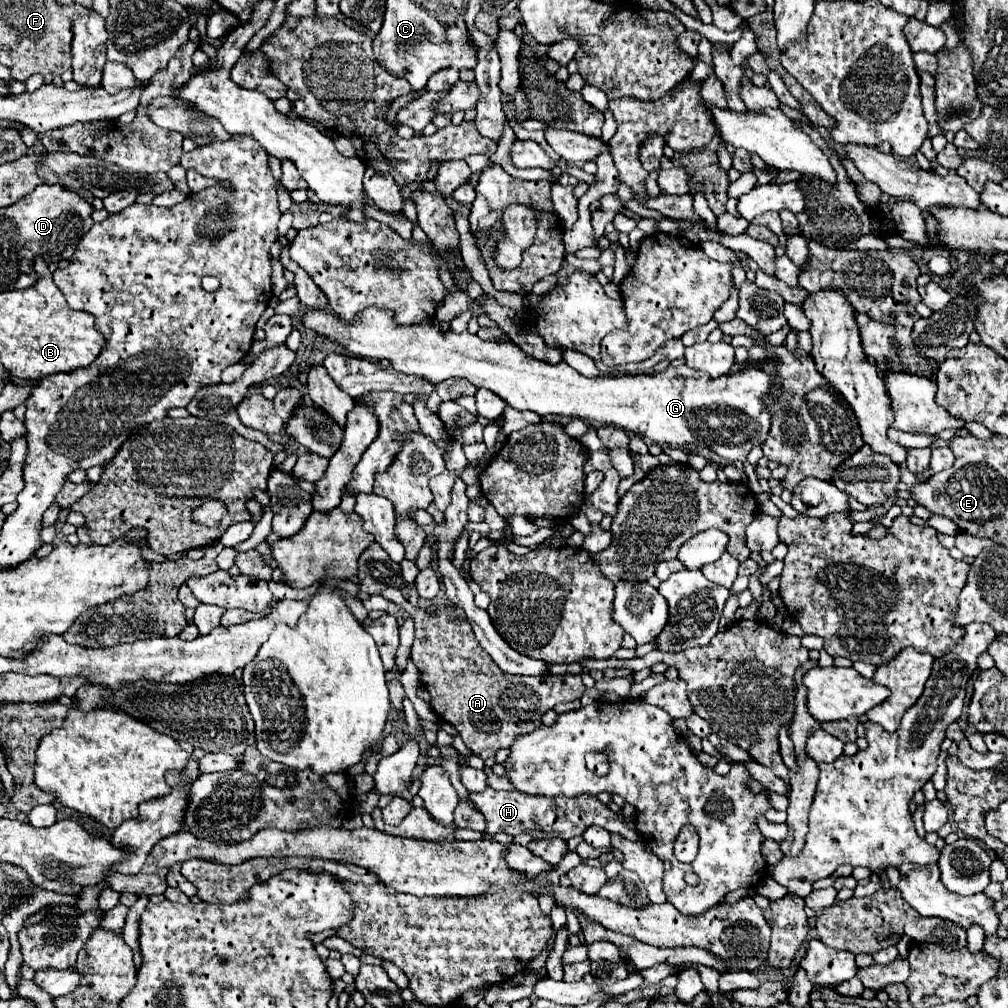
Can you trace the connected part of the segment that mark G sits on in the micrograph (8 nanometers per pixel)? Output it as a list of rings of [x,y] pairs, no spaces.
[[[379,307],[359,311],[353,321],[345,321],[327,309],[309,309],[301,315],[301,321],[307,329],[327,337],[353,357],[387,359],[397,371],[425,377],[431,383],[463,377],[475,387],[493,391],[507,405],[519,411],[533,411],[543,419],[577,417],[597,425],[617,425],[657,445],[703,445],[715,451],[723,461],[739,459],[747,463],[749,451],[767,439],[771,427],[771,415],[767,413],[763,395],[769,393],[773,381],[755,367],[719,379],[709,379],[709,375],[693,371],[687,365],[669,367],[661,373],[585,377],[563,361],[557,365],[539,361],[509,339],[481,341],[469,331],[441,331],[437,319],[399,325],[393,311]]]

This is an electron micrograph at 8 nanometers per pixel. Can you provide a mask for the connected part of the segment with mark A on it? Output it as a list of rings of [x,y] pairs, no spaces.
[[[387,587],[381,596],[401,607],[411,614],[415,621],[415,641],[411,649],[411,659],[417,665],[421,673],[421,683],[431,695],[431,707],[437,713],[441,721],[447,721],[455,725],[459,731],[463,743],[481,759],[493,757],[499,749],[507,749],[513,745],[513,739],[521,733],[529,733],[541,725],[541,717],[545,711],[553,709],[557,703],[581,699],[585,685],[581,683],[581,675],[537,675],[537,677],[525,677],[525,675],[509,675],[501,671],[489,653],[485,649],[479,649],[479,643],[473,635],[473,629],[469,627],[469,621],[465,619],[465,611],[453,607],[453,605],[439,605],[437,615],[427,615],[425,609],[414,607],[405,598],[401,589]]]

